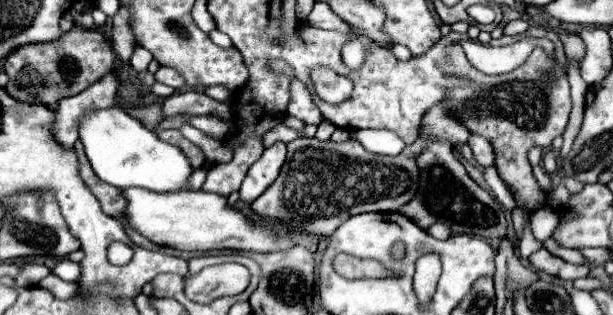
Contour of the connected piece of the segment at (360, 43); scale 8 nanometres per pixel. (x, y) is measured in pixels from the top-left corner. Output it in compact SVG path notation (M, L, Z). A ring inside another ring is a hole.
M359 36L357 40L353 40L351 44L345 44L341 50L343 62L349 68L359 68L363 64L363 60L367 58L367 46L377 46L373 40L367 40L363 36Z

